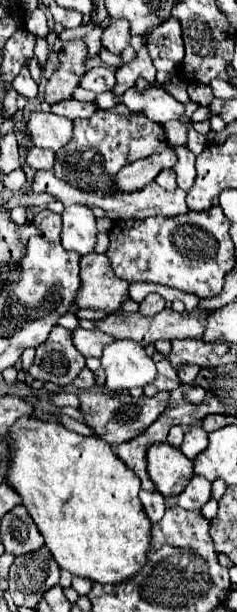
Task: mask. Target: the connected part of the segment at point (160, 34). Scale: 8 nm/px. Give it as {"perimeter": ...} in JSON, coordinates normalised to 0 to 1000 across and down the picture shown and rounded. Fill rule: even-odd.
{"perimeter":[[[717,29],[709,36],[675,39],[658,49],[624,56],[624,85],[633,95],[709,95],[743,105],[768,101],[776,95],[776,65],[768,65],[768,49],[759,36],[743,29]]]}

